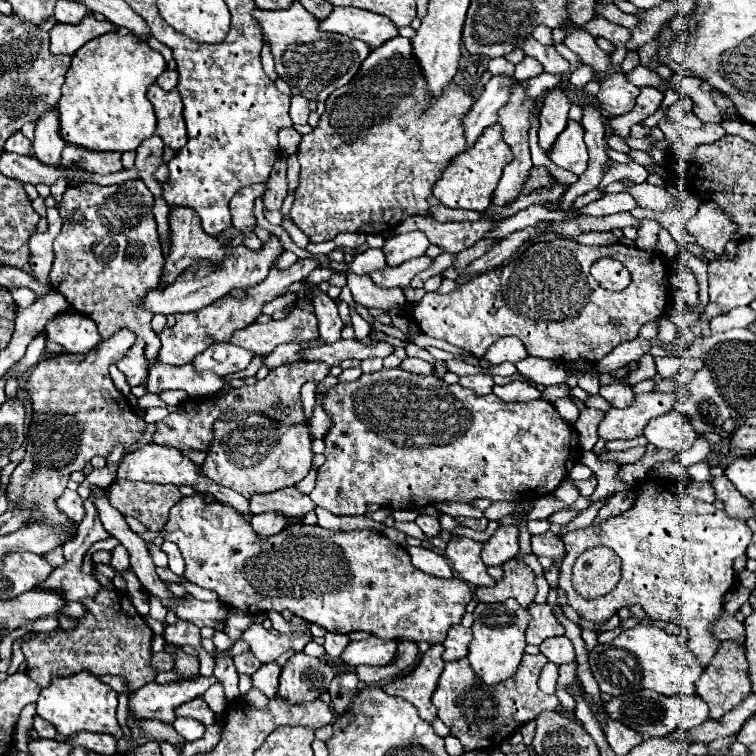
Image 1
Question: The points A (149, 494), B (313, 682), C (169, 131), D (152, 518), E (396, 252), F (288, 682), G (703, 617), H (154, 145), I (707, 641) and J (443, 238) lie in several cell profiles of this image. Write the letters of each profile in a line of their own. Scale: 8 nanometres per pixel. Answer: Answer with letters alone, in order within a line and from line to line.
A D
B F
C
E
G I
H
J

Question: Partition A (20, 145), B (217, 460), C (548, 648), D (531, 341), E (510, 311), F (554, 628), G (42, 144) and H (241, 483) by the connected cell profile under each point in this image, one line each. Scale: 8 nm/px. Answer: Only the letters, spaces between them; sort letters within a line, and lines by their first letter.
A
B H
C
D E
F
G

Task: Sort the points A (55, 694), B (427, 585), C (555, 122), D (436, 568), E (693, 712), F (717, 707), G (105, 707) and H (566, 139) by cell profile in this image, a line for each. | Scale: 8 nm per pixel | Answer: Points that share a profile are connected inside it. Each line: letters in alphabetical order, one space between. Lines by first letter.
A G
B
C
D
E
F
H

